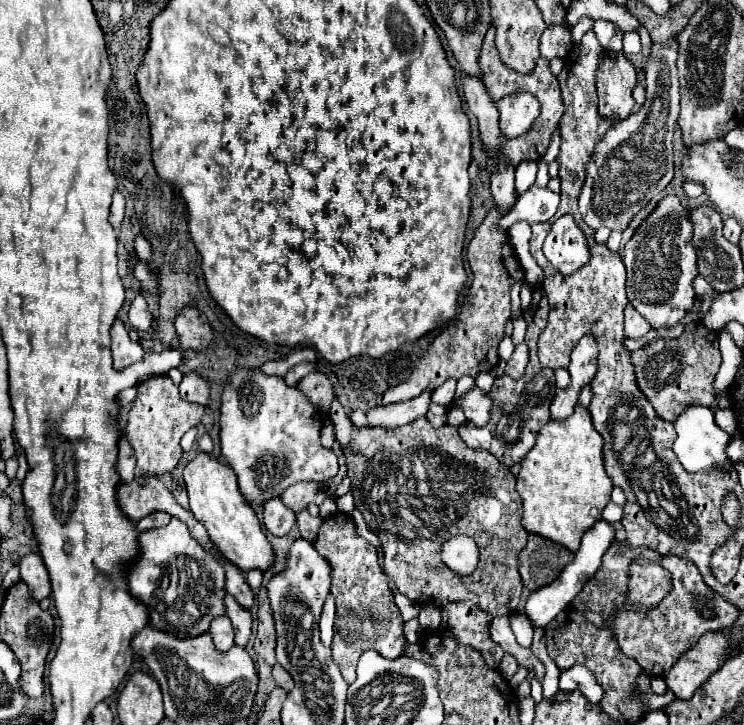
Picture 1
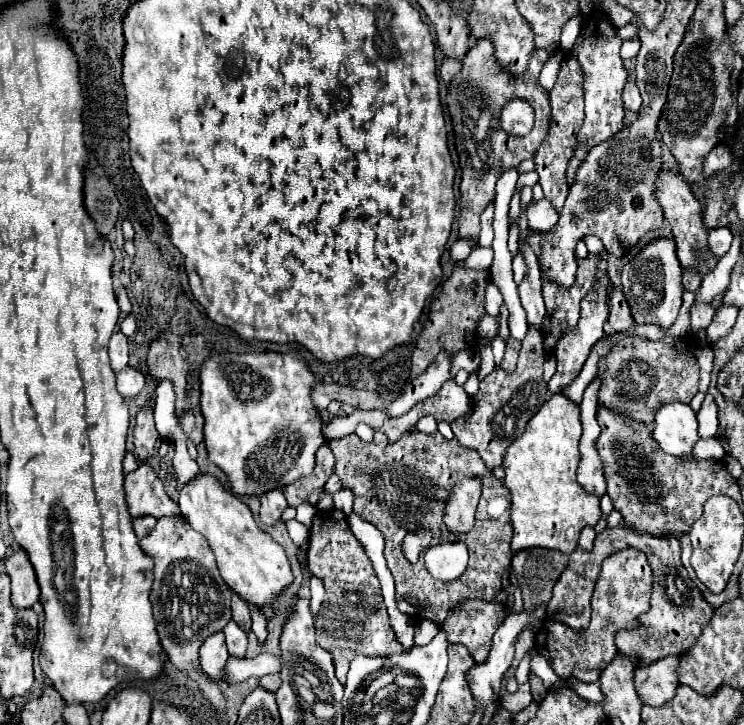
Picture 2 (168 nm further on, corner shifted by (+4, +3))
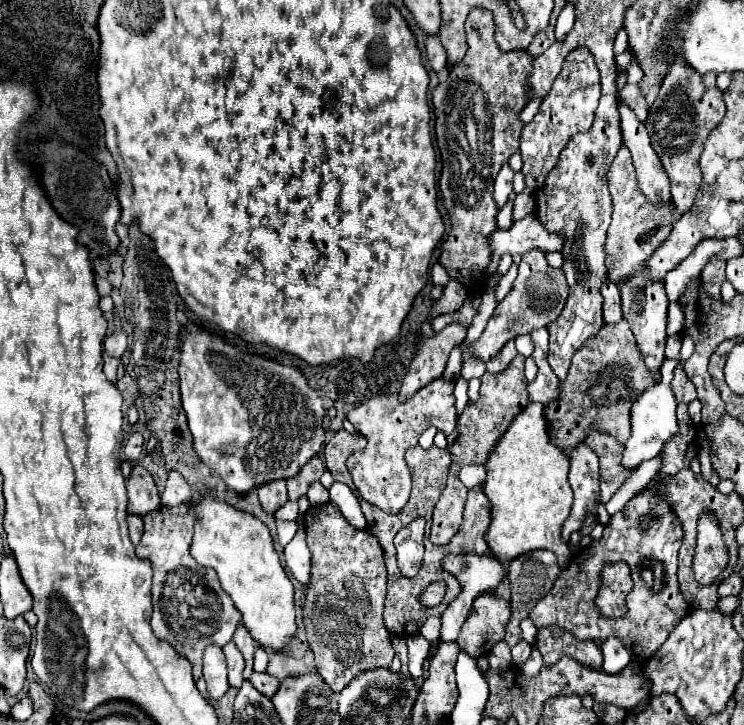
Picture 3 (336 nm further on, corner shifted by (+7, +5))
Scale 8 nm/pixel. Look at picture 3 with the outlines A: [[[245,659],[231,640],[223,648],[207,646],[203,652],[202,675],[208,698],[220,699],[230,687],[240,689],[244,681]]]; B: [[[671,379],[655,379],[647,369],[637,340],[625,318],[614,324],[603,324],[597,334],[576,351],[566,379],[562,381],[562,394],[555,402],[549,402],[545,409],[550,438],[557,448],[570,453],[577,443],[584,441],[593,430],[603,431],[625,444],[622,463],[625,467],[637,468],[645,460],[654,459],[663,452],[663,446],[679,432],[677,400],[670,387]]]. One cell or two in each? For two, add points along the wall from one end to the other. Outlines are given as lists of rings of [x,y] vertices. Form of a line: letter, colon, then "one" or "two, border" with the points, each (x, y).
A: two, border (222, 648), (227, 670), (227, 681), (230, 686)
B: two, border (657, 380), (654, 385), (647, 387), (639, 394), (629, 407), (630, 435), (623, 443)

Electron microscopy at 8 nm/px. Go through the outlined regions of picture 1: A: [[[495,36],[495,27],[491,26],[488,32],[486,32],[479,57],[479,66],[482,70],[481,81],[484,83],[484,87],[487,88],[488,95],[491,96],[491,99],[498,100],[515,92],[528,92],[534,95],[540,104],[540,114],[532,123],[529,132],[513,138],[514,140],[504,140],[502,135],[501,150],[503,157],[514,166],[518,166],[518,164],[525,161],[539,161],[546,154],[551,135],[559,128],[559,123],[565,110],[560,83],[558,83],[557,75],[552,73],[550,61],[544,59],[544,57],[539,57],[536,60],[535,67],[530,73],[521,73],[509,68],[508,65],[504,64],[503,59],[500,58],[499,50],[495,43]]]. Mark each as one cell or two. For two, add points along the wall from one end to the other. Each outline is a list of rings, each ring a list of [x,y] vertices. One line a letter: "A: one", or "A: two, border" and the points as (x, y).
A: one

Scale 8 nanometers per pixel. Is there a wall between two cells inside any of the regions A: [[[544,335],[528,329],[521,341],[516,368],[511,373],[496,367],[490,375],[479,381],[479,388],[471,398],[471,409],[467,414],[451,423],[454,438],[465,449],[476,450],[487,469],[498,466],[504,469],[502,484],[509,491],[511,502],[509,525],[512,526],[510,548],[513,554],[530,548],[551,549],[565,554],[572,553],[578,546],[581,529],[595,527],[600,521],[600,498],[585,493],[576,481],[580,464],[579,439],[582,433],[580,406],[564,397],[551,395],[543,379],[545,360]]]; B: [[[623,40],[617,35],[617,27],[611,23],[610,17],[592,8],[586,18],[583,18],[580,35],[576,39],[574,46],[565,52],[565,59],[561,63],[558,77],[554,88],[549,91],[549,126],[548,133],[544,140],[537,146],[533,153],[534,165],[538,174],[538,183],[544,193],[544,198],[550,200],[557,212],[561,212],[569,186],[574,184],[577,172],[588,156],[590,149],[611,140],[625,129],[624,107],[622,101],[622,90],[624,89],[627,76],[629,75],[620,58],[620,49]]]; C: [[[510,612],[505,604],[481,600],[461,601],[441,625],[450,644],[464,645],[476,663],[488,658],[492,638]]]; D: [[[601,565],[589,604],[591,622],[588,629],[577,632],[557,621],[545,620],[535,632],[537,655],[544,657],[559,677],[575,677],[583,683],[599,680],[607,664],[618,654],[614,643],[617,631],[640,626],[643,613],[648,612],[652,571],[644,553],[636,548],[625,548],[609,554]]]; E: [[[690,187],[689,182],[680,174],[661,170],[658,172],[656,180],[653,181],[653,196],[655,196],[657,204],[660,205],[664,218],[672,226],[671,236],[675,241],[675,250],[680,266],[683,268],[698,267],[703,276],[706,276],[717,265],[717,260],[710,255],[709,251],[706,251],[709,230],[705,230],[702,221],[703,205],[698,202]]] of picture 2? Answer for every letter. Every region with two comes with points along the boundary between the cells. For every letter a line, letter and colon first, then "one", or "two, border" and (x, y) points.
A: two, border (551, 395), (527, 421), (523, 431), (504, 450), (501, 464)
B: two, border (565, 58), (575, 56), (584, 74), (584, 117), (564, 173), (564, 182), (568, 186)
C: one
D: one
E: one

